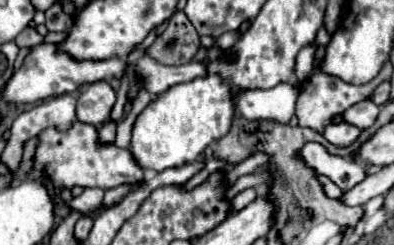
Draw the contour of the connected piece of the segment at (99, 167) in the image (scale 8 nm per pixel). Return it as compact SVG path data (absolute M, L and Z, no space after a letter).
M75 120L67 130L49 126L39 134L33 168L47 174L49 180L53 182L53 192L49 192L51 198L59 196L63 188L75 186L113 188L125 182L141 182L145 176L143 168L137 166L129 150L119 150L115 144L101 144L99 130L79 120Z

